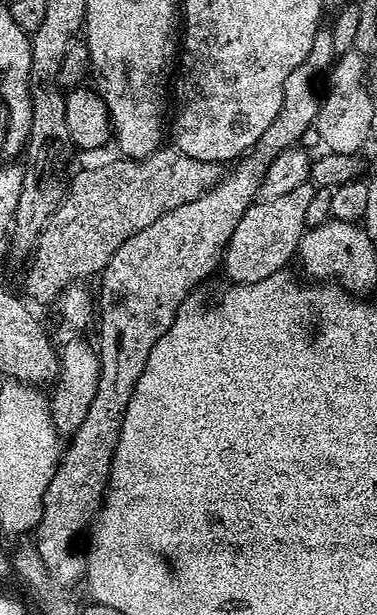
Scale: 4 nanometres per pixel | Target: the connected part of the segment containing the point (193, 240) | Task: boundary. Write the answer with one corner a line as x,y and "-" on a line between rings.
325,26
318,28
315,42
311,42
311,51
307,54
307,58
303,58
303,62
299,62
299,66
295,66
295,70
287,74
287,82
283,82
283,106
279,106
279,114
275,114
275,122
271,122
271,126
263,130
263,138
259,138
256,146
236,165
238,168
230,176
228,173
215,187
207,190
199,198
183,202
181,206
175,206
167,214
155,218
151,226
139,230
135,238
127,238
127,242
123,242
123,246
119,246
119,250
111,254
111,262
107,262
107,266
99,273
99,281
101,280
101,300
99,296
101,365
95,398
91,402
91,408
87,411
83,424
79,426
77,432
68,437
67,447
61,453
61,462
45,491
45,505
41,508
41,520
35,529
35,535
37,535
35,547
39,558
48,572
49,579
58,585
77,584
85,580
86,553
83,551
83,533
90,527
97,513
101,511
101,501
105,499
105,490
109,482
109,467
113,464
113,452
117,448
125,408
131,402
131,394
139,382
139,374
143,372
143,366
147,364
151,346
155,346
155,342
163,338
163,334
167,334
171,322
175,322
177,313
190,299
189,291
200,280
207,279
216,266
218,269
227,242
231,234
235,234
235,226
239,226
239,218
243,218
250,204
258,199
261,179
267,166
271,166
271,162
283,150
294,147
300,141
297,139
308,128
310,131
316,125
322,97
319,85
332,68
333,61
339,52
339,47
337,48
327,28

